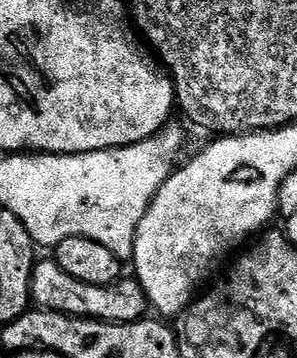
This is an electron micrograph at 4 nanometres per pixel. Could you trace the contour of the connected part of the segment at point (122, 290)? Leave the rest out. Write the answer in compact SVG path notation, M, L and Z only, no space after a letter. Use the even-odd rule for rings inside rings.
M54 259L37 260L32 275L31 300L41 310L53 309L71 317L93 317L96 321L113 321L114 323L130 323L139 321L149 312L150 304L144 289L136 279L121 279L113 285L91 285L74 279L74 275L66 275L62 267Z

